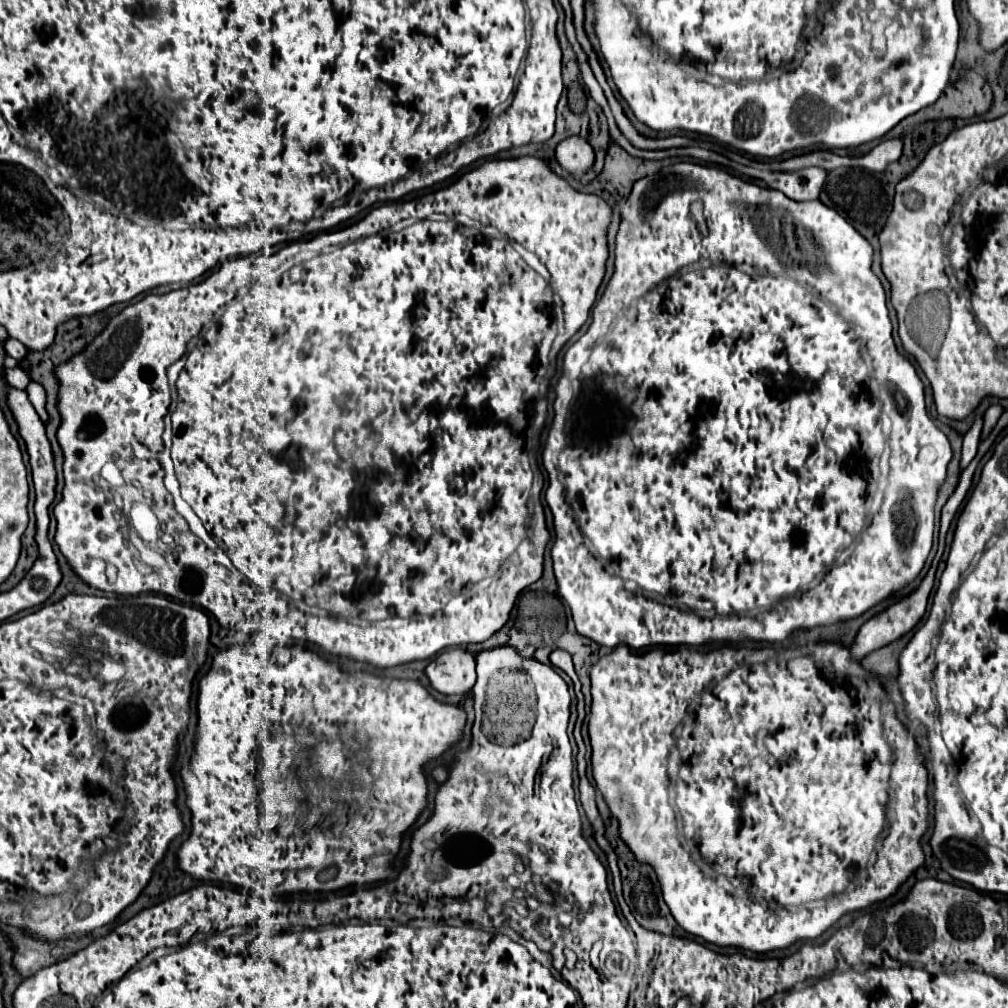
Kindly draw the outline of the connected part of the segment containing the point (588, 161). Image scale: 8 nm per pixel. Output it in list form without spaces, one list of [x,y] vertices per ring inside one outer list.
[[[571,135],[557,145],[557,161],[571,171],[575,177],[581,177],[593,165],[593,149],[587,139],[579,135]]]

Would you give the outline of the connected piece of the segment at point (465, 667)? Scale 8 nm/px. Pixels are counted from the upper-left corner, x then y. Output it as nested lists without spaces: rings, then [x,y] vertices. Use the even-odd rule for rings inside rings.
[[[465,649],[443,651],[425,669],[431,687],[443,695],[465,695],[475,685],[475,655]]]

